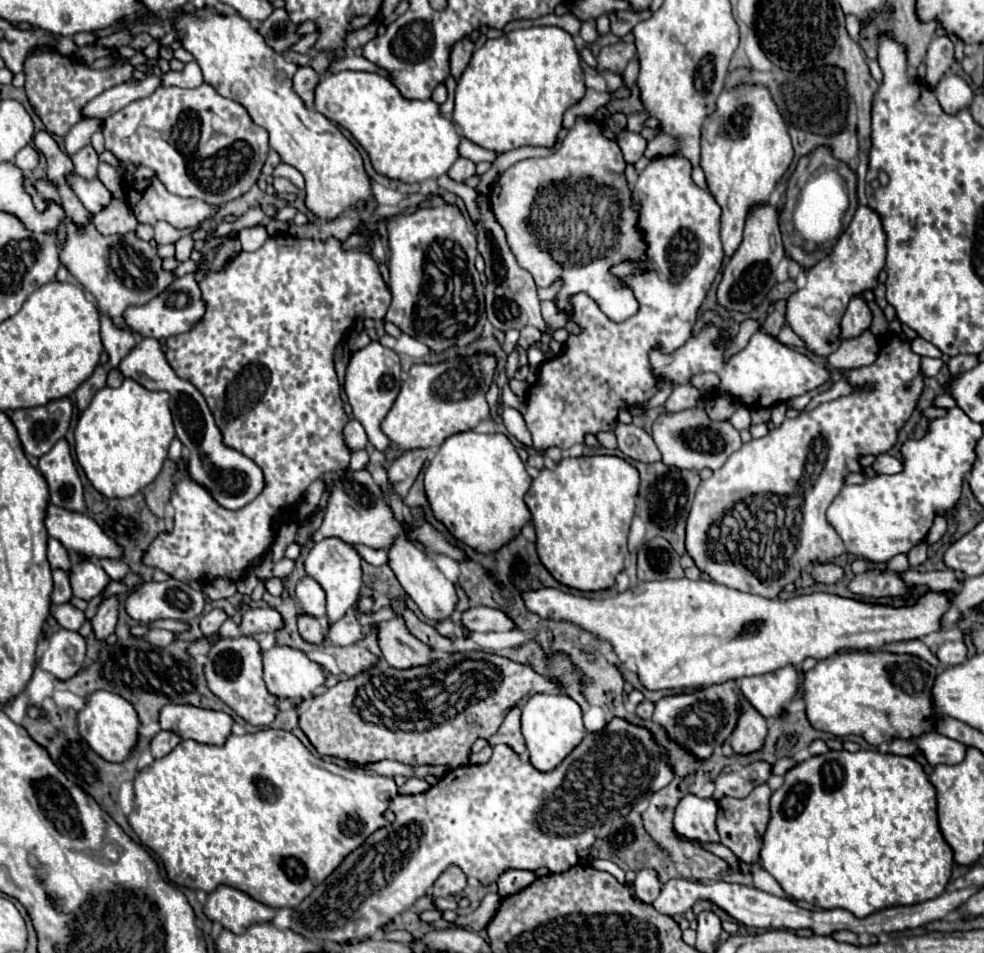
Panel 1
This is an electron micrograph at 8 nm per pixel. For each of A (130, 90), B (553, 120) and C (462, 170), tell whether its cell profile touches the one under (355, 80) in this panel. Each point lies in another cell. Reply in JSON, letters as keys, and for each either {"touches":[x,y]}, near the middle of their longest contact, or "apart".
{"A":"apart","B":{"touches":[456,126]},"C":{"touches":[451,165]}}

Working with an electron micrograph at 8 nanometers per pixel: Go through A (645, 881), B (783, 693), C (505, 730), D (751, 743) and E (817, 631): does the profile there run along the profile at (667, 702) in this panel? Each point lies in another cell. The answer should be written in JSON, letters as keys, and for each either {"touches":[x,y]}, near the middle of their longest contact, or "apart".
{"A":"apart","B":{"touches":[739,689]},"C":"apart","D":{"touches":[738,719]},"E":{"touches":[704,686]}}

